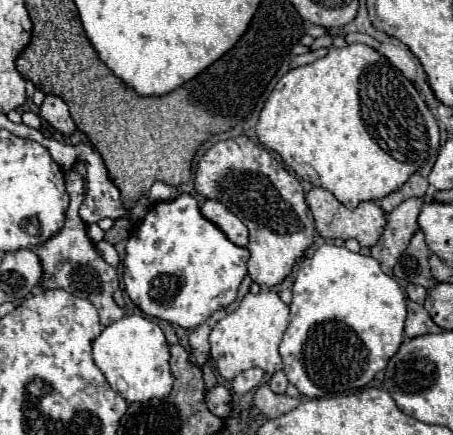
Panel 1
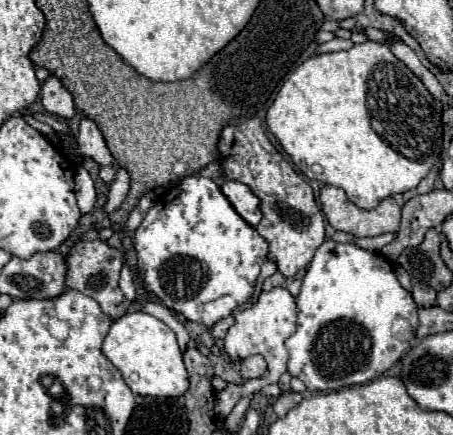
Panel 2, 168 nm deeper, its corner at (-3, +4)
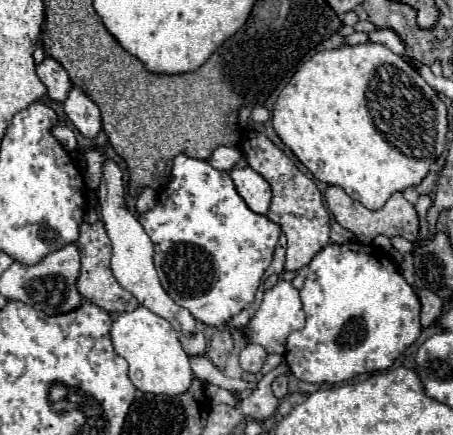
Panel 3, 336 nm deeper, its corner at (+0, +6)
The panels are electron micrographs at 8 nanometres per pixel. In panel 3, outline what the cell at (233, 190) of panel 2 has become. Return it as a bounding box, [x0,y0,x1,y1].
[230,168,270,214]

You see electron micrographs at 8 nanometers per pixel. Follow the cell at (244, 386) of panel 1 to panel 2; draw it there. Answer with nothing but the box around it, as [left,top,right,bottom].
[241,354,267,380]

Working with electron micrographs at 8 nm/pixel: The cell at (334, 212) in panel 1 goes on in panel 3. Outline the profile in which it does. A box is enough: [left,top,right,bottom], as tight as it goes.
[324,186,418,242]

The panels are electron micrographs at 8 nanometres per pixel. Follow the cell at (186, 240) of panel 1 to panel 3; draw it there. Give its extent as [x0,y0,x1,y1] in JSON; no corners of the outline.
[138,154,280,326]

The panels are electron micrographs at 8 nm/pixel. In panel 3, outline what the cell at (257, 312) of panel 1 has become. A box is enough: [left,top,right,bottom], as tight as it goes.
[244,280,304,354]

